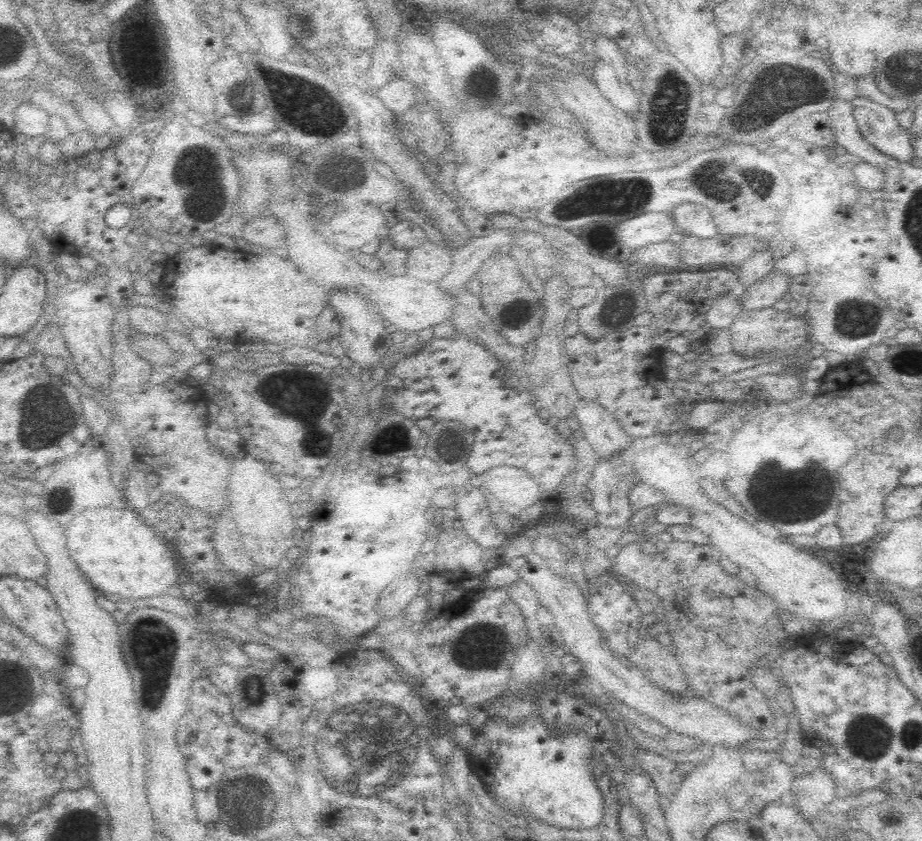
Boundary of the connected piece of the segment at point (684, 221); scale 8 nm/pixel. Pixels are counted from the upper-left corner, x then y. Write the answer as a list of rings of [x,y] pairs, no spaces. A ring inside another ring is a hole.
[[[680,204],[673,212],[680,230],[679,238],[689,235],[698,239],[708,239],[718,234],[716,223],[704,206]]]

